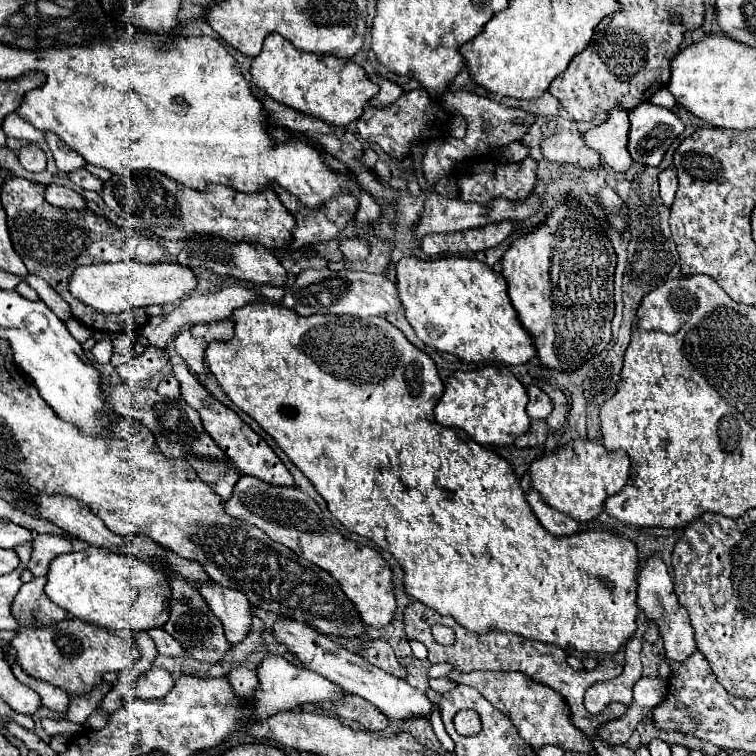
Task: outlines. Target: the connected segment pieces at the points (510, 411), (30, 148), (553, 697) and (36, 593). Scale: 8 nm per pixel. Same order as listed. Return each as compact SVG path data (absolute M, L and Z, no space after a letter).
M487 365L475 371L455 371L445 383L443 397L435 407L435 421L467 431L481 445L511 445L529 431L531 419L525 411L527 391L505 367Z
M29 143L29 145L23 145L21 151L19 151L19 163L27 169L27 171L45 171L45 165L47 165L47 159L45 159L45 153Z
M453 671L449 675L449 679L453 679L455 683L461 683L461 685L475 687L493 707L497 707L501 713L505 713L515 723L521 737L533 749L539 749L543 745L557 745L565 751L569 751L569 749L581 751L581 747L583 747L583 753L593 751L593 739L589 739L581 729L575 727L567 701L563 701L563 695L559 695L555 689L551 689L539 681L533 681L531 677L527 677L523 673L503 673L503 671L501 673L499 671L497 673Z
M37 577L31 583L23 585L21 591L15 595L13 607L11 607L11 615L15 619L25 619L25 623L31 627L54 626L61 619L67 617L67 611L63 611L61 607L55 607L55 603L51 603L51 599L47 599L45 591L45 577Z

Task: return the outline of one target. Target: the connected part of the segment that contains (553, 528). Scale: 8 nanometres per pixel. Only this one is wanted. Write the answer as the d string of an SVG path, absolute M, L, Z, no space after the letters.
M529 491L527 503L533 509L535 517L539 519L539 523L543 525L543 529L549 531L551 535L563 537L563 535L575 535L575 533L583 531L583 527L577 521L573 521L571 517L563 515L561 511L555 511L553 507L547 507L537 491Z

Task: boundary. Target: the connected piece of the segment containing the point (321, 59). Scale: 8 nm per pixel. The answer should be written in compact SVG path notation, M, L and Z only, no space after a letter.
M277 33L267 35L261 53L253 57L249 73L253 85L265 91L265 95L273 101L317 117L329 125L347 125L361 117L365 103L379 91L379 87L369 81L363 67L351 59L299 51Z

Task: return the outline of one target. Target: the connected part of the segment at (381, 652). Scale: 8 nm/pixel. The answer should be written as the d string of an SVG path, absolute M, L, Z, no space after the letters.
M381 639L371 641L369 647L365 647L361 651L361 655L367 661L371 661L373 665L377 665L379 669L383 669L395 677L405 677L405 669L399 665L399 661L397 661L397 657L395 657L395 653L387 641L381 641Z

